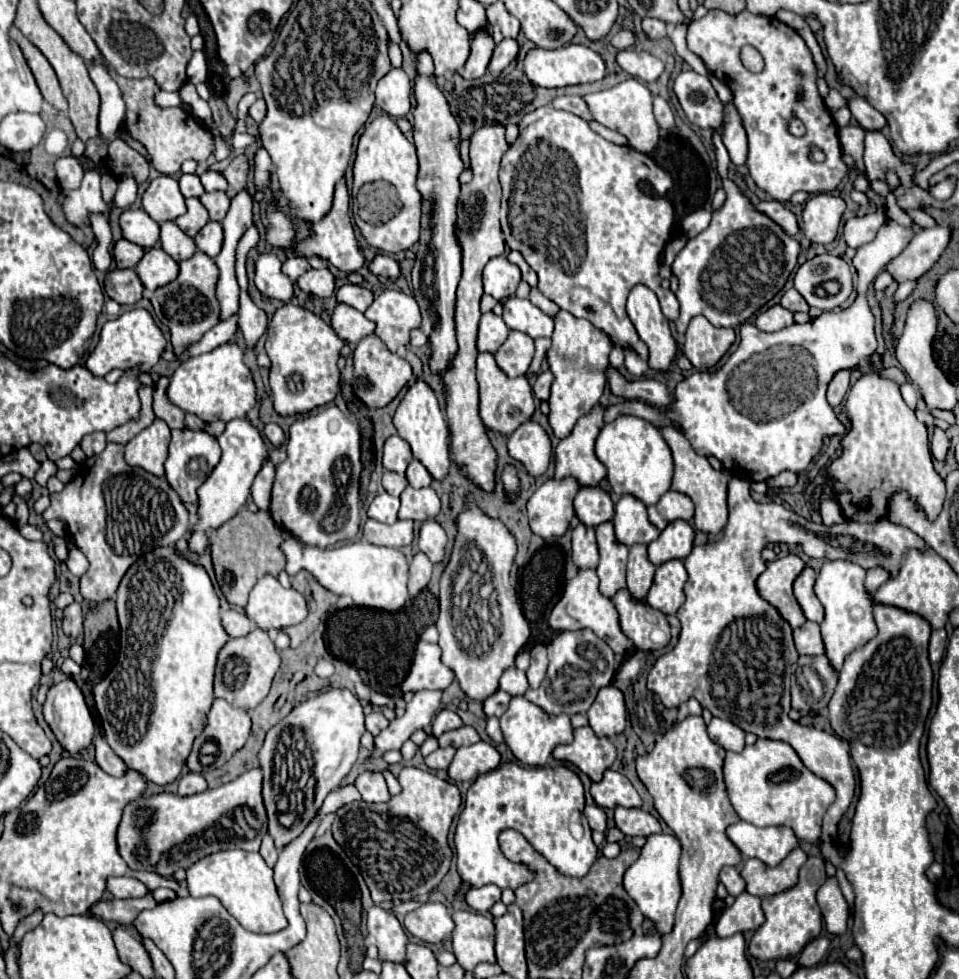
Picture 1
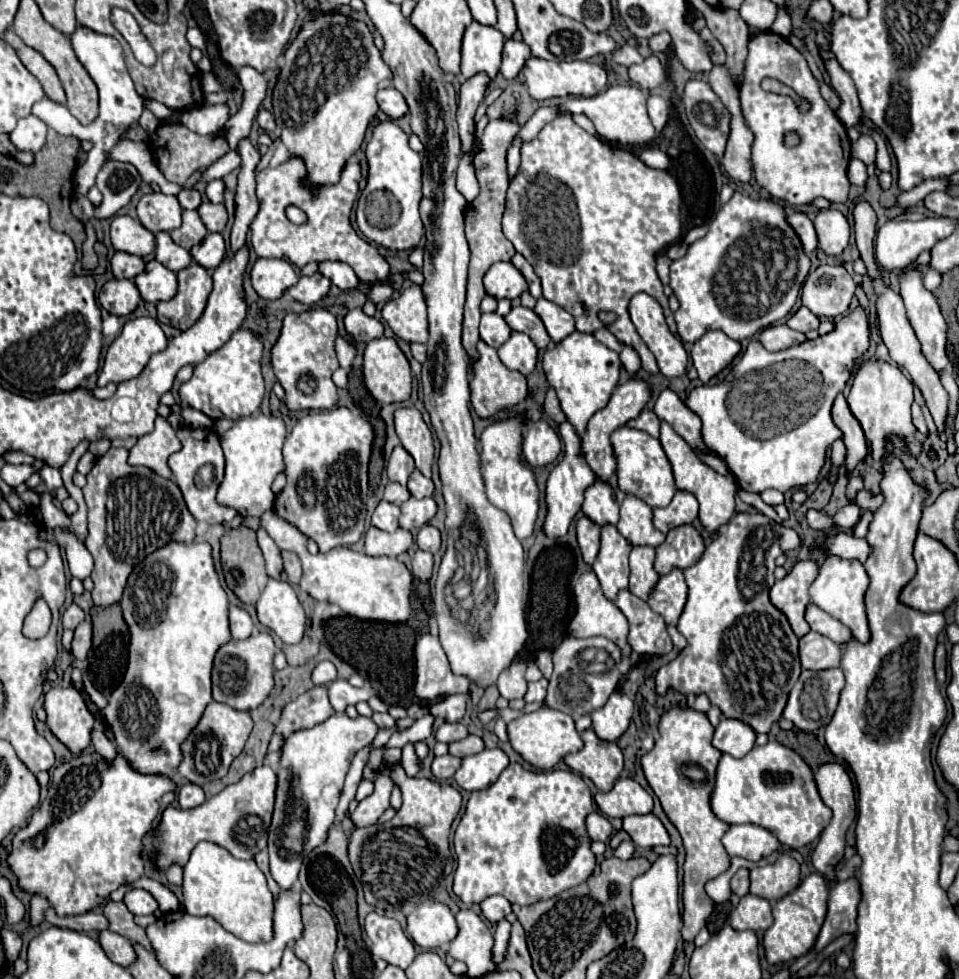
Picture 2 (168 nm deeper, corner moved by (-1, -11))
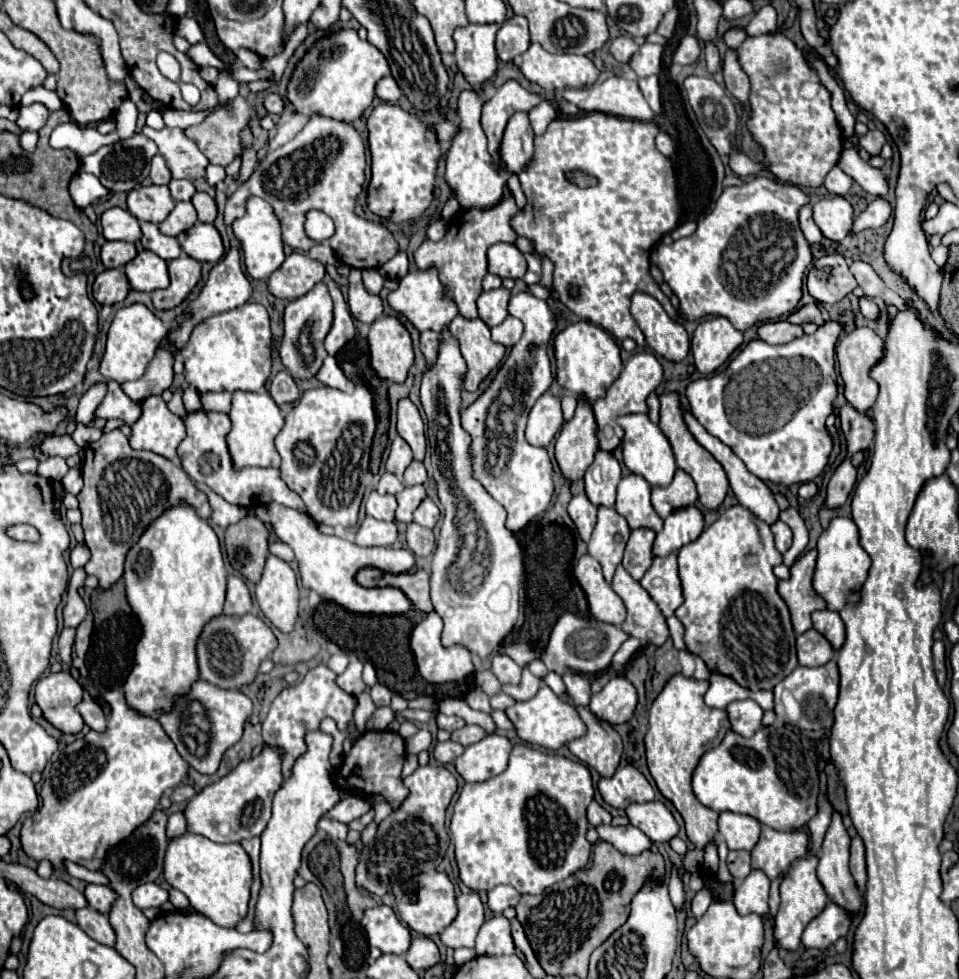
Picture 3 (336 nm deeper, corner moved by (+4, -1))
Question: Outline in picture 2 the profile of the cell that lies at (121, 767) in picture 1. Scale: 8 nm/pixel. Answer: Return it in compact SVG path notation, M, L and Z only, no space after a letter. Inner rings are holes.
M97 724L97 726L93 728L93 732L91 732L91 740L93 740L95 750L97 750L107 762L111 762L111 760L115 758L115 754L117 754L115 744L107 738L107 734L105 734L105 726L103 726L103 724Z

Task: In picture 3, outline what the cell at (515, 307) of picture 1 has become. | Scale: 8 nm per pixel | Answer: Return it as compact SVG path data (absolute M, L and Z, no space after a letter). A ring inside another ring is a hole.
M528 292L512 296L508 312L522 320L524 334L506 356L490 388L472 406L462 410L462 426L472 436L472 454L476 458L474 476L482 482L486 492L506 508L506 526L512 532L518 532L546 510L554 492L552 464L546 448L530 446L524 438L524 428L530 408L554 380L548 344L556 326L556 314L544 300L534 298Z

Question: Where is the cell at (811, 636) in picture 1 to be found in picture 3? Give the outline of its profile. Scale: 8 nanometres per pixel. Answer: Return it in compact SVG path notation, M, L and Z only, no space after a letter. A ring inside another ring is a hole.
M814 628L806 630L796 640L800 666L822 666L834 658L832 644Z

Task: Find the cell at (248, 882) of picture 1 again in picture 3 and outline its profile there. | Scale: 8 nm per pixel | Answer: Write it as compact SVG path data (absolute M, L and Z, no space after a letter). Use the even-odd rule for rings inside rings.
M186 832L172 840L166 850L164 878L190 900L190 906L196 912L204 914L218 926L236 928L236 924L248 914L252 864L240 844L218 844L206 836Z

